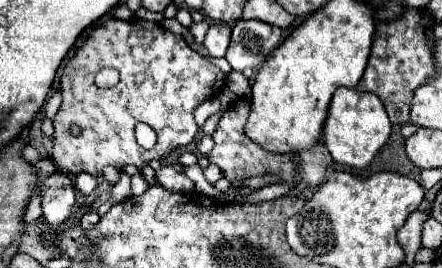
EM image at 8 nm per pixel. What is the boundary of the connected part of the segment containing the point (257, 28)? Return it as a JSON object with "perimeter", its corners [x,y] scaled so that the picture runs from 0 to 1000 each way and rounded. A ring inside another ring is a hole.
{"perimeter":[[[566,71],[534,78],[525,101],[525,153],[511,198],[511,228],[529,265],[557,250],[588,250],[593,228],[638,160],[638,108]]]}

